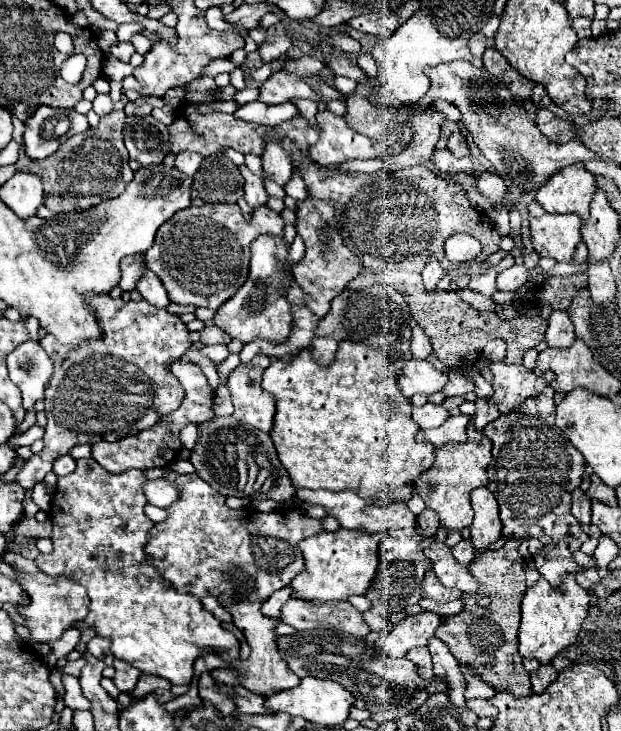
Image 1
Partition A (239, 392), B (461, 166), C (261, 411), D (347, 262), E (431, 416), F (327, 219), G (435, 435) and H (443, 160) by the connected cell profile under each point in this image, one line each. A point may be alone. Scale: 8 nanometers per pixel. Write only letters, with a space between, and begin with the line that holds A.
A C
B H
D F
E
G

